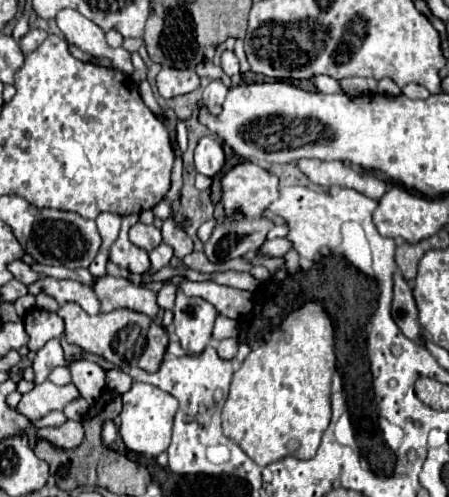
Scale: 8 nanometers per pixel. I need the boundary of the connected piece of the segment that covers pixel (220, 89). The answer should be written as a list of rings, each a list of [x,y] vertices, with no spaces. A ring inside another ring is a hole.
[[[213,79],[205,89],[203,89],[203,103],[207,105],[207,109],[211,113],[219,113],[221,103],[225,101],[227,95],[227,87],[221,79]]]

